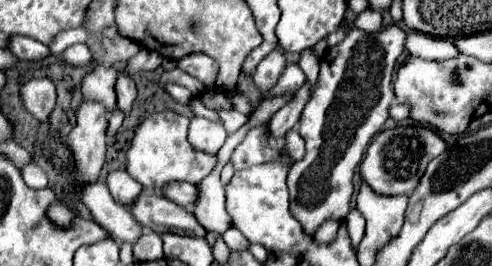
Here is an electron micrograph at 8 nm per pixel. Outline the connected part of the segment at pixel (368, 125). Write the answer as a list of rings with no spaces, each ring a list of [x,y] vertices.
[[[394,23],[384,25],[384,29],[376,33],[366,33],[354,27],[342,43],[338,43],[332,49],[326,49],[324,57],[320,59],[318,81],[298,123],[300,135],[306,141],[306,157],[302,161],[292,163],[288,171],[288,181],[286,181],[290,191],[290,213],[302,225],[306,235],[314,237],[324,221],[332,219],[342,223],[350,213],[350,203],[354,193],[352,179],[370,139],[382,129],[382,125],[388,119],[388,107],[394,101],[392,71],[394,71],[396,59],[404,51],[404,45],[406,45],[406,33],[402,27]]]

